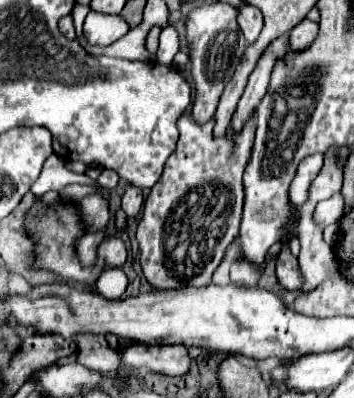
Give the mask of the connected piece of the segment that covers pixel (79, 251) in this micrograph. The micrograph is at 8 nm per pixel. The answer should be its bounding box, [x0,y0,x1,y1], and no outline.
[74,232,104,268]

